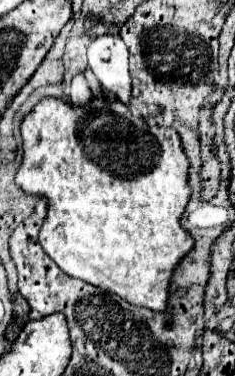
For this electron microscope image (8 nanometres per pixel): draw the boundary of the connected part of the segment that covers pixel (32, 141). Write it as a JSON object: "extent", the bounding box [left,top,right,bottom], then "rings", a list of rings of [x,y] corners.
{"extent":[16,97,196,311],"rings":[[[46,97],[42,99],[22,121],[22,139],[24,139],[24,159],[16,173],[16,183],[26,193],[40,193],[48,199],[48,215],[44,219],[44,225],[40,229],[40,245],[50,255],[50,259],[70,277],[82,279],[94,287],[100,287],[104,291],[116,293],[118,297],[126,299],[130,305],[146,307],[150,311],[170,311],[168,299],[170,299],[170,279],[174,269],[180,265],[180,261],[194,249],[196,239],[182,227],[182,213],[186,205],[190,203],[192,189],[188,185],[188,169],[190,161],[184,153],[180,135],[170,127],[150,127],[144,119],[134,117],[130,109],[120,101],[106,101],[106,99],[94,99],[84,107],[72,107],[64,103],[62,99]]]}

